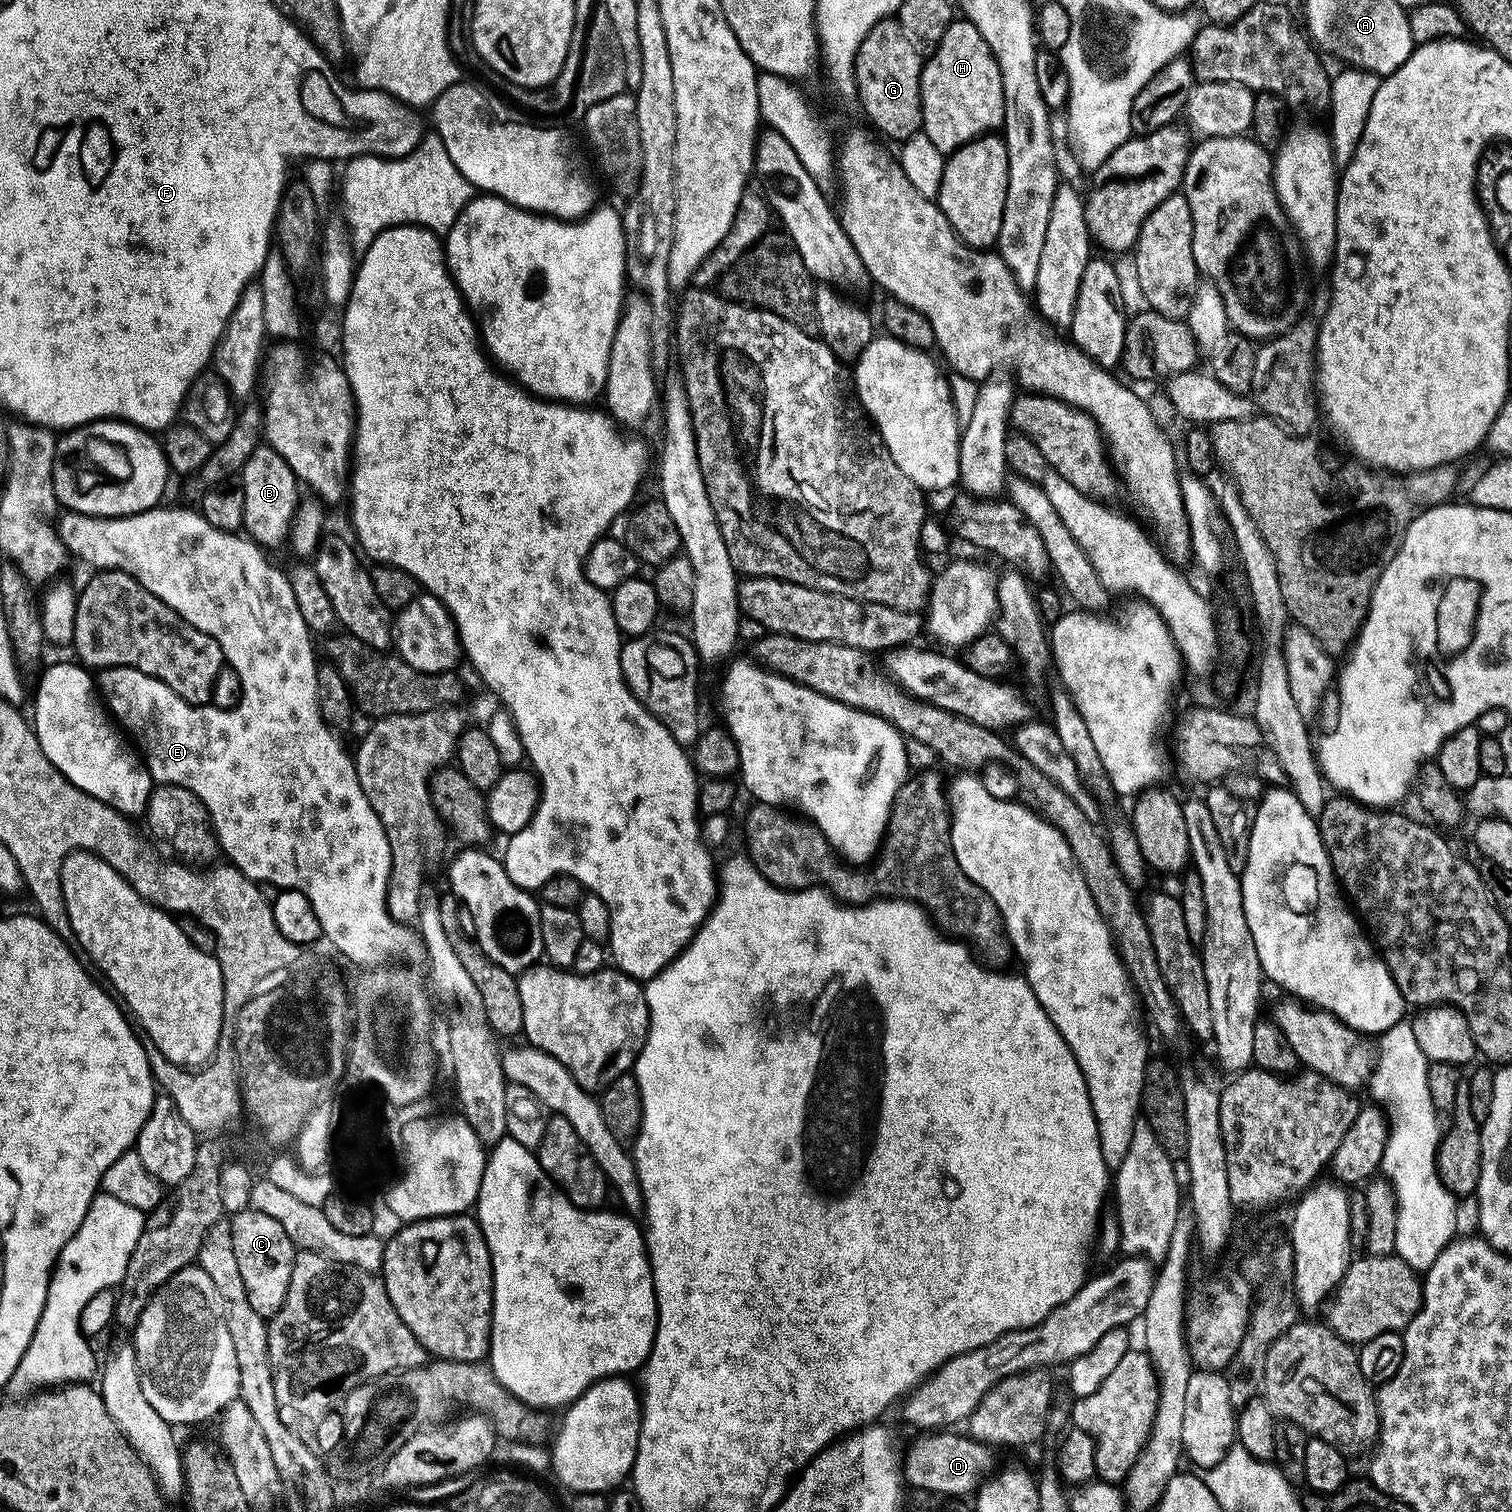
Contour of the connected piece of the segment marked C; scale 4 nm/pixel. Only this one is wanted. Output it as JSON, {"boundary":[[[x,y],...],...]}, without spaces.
{"boundary":[[[250,1206],[231,1213],[230,1234],[234,1238],[234,1255],[250,1306],[265,1318],[278,1314],[278,1310],[282,1310],[282,1302],[286,1302],[286,1290],[290,1286],[290,1274],[298,1251],[296,1245],[275,1218],[269,1218],[262,1214],[262,1210],[254,1210]]]}

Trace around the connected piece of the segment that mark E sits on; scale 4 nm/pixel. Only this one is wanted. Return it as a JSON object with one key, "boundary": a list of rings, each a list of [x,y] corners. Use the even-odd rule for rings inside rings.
{"boundary":[[[164,507],[148,508],[133,516],[114,517],[87,516],[81,512],[64,510],[59,513],[60,520],[55,521],[56,533],[59,534],[61,542],[68,547],[69,553],[75,559],[77,556],[78,559],[93,564],[93,569],[96,570],[115,570],[135,576],[136,581],[142,586],[146,586],[146,590],[150,590],[150,594],[162,598],[162,602],[166,602],[166,606],[170,606],[179,616],[186,618],[186,622],[190,622],[190,626],[210,634],[210,638],[214,638],[214,642],[218,642],[227,667],[238,670],[238,678],[242,678],[244,693],[239,706],[230,710],[188,704],[182,697],[175,696],[170,690],[170,686],[166,686],[166,682],[142,674],[142,670],[106,668],[99,673],[98,692],[107,711],[115,717],[119,727],[129,737],[133,736],[131,739],[157,785],[184,788],[187,792],[193,792],[203,802],[220,843],[220,851],[225,857],[228,855],[227,863],[231,867],[240,869],[242,875],[250,877],[251,880],[257,881],[261,885],[273,884],[273,889],[276,890],[304,892],[306,898],[310,898],[310,902],[314,906],[314,914],[318,914],[323,939],[325,941],[328,939],[346,959],[353,960],[356,964],[364,964],[365,969],[373,969],[376,965],[387,964],[389,961],[419,961],[418,958],[421,959],[422,956],[419,931],[415,927],[400,924],[388,913],[388,879],[390,878],[392,855],[390,854],[390,842],[386,838],[386,830],[382,826],[378,814],[374,814],[374,806],[370,806],[370,802],[358,782],[355,759],[350,755],[349,749],[347,752],[340,745],[341,737],[329,728],[318,710],[318,678],[316,677],[318,659],[316,660],[316,652],[312,649],[314,636],[309,632],[306,622],[302,622],[302,613],[298,610],[298,602],[294,602],[294,590],[290,586],[287,575],[283,571],[279,572],[264,557],[267,556],[265,549],[261,548],[256,541],[248,539],[247,535],[218,530],[214,526],[210,526],[210,522],[206,522],[206,518],[201,516],[199,511],[192,509],[191,512],[188,508]]]}

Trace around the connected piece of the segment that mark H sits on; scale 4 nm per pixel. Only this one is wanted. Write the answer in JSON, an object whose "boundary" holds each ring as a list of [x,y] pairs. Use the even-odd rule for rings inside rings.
{"boundary":[[[967,18],[953,19],[939,46],[923,61],[920,97],[922,131],[942,153],[951,154],[1003,125],[1004,95],[1000,93],[998,62],[982,34]]]}

